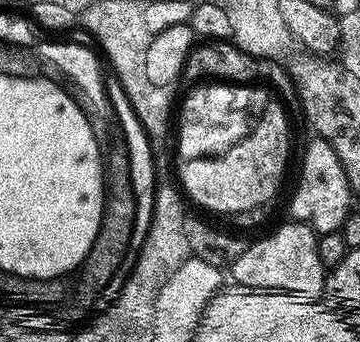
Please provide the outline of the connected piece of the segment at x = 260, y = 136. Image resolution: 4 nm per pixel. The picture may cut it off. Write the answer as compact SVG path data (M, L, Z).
M280 103L268 111L268 117L259 124L259 132L255 132L252 140L244 141L235 152L227 152L223 160L207 160L207 164L177 168L177 180L192 205L200 204L211 212L232 214L274 201L283 184L290 156L291 128L287 125L286 107Z

